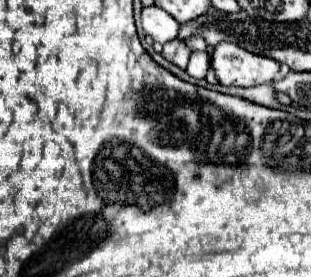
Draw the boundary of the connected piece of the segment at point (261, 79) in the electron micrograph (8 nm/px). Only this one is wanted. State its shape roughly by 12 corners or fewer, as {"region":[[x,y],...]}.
{"region":[[231,42],[211,66],[225,86],[267,84],[279,62]]}

